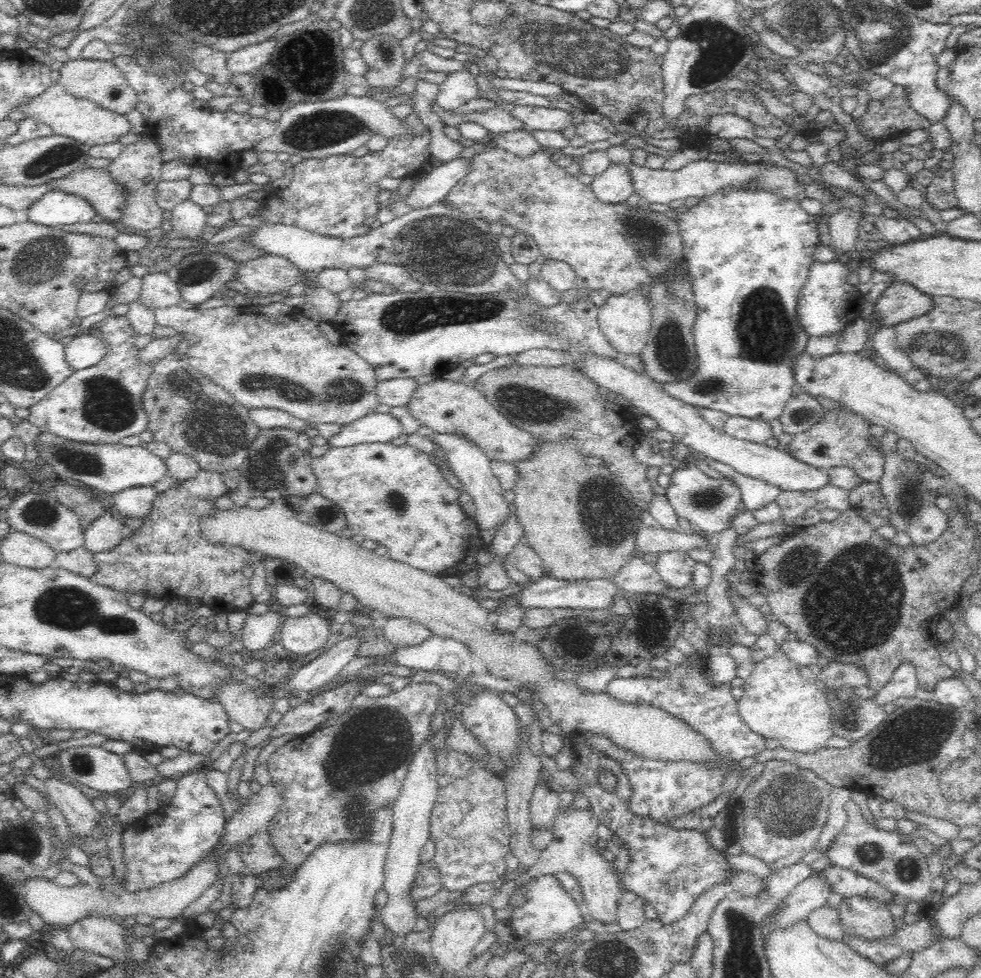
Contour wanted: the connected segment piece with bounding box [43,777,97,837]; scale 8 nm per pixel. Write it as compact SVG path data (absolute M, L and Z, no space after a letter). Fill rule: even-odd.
M48 777L43 781L46 795L66 819L69 831L78 837L88 835L97 822L97 810L81 788L73 782L64 782L56 777Z

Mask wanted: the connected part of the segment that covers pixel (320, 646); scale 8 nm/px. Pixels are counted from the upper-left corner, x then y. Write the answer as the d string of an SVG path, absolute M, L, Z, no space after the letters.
M318 614L304 617L286 617L276 640L286 652L298 656L308 656L316 650L322 651L330 638L334 625Z

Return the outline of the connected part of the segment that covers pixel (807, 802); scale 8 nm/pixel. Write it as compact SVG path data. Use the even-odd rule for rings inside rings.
M776 759L764 763L758 782L748 786L737 803L742 807L742 812L738 818L734 818L736 837L732 841L740 843L744 848L744 853L764 861L774 874L782 868L799 864L811 850L816 850L829 815L831 787L810 770Z

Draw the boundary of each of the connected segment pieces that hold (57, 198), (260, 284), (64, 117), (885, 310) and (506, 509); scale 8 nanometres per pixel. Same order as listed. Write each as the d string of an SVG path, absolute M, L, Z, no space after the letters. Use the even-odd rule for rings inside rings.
M48 191L42 194L30 208L28 221L38 226L67 227L76 223L97 220L92 205L82 197L62 191Z
M266 255L241 263L237 280L256 294L278 294L304 279L302 271L287 258Z
M56 79L46 92L18 104L16 110L28 118L36 119L50 126L53 134L73 138L91 147L116 142L121 136L130 133L130 124L126 115L116 114L114 111L106 110L85 98L68 94Z
M894 282L876 298L874 316L879 326L895 327L912 318L930 314L936 306L932 296L924 294L909 282Z
M456 432L435 434L432 442L444 451L446 462L461 482L460 489L472 496L474 504L476 504L475 523L479 528L494 528L494 526L498 527L502 524L504 518L510 516L510 507L509 504L504 501L504 490L502 490L498 479L494 476L494 473L492 473L491 461L486 457L484 451L478 447L476 442Z

